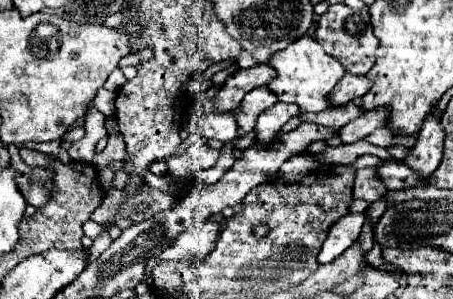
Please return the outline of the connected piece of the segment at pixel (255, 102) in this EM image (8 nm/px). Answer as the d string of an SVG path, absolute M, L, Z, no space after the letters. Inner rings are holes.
M256 87L256 91L250 91L242 105L240 105L240 115L236 117L238 123L238 135L236 137L244 137L246 133L254 131L256 127L256 119L262 111L266 111L268 107L272 107L276 103L276 95L272 95L272 91L268 91L268 87Z

